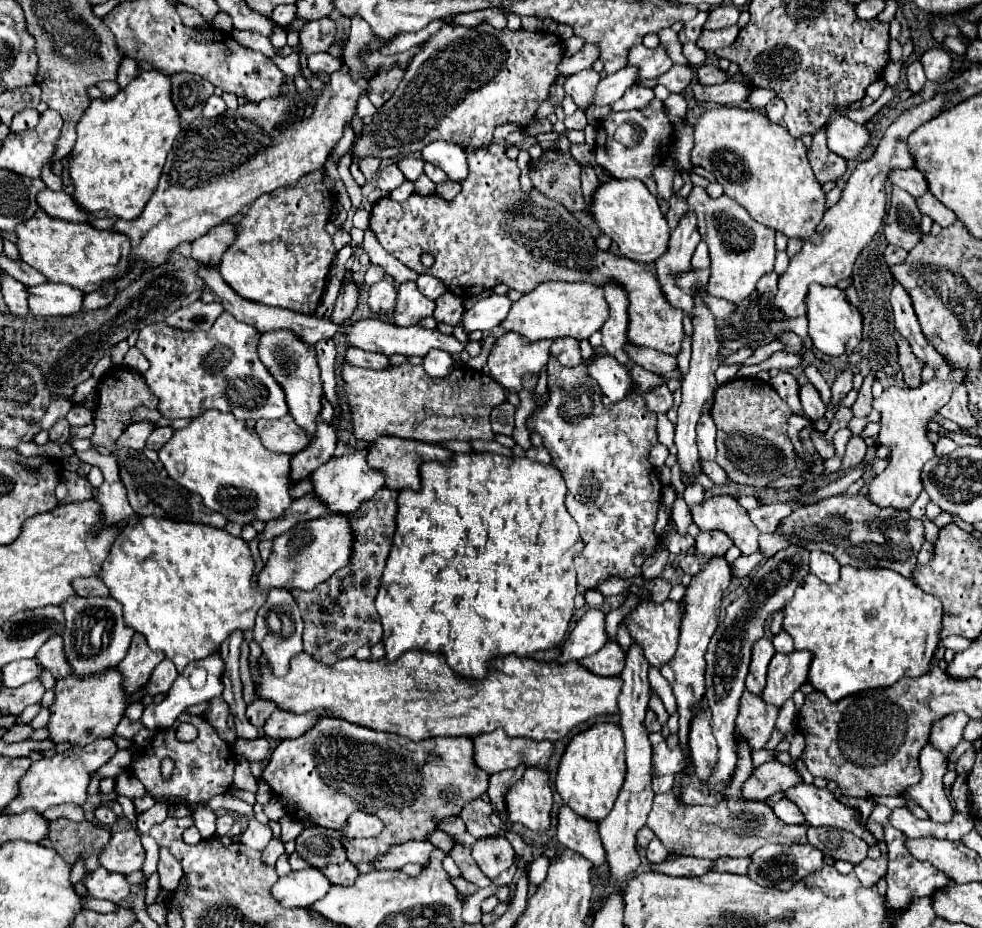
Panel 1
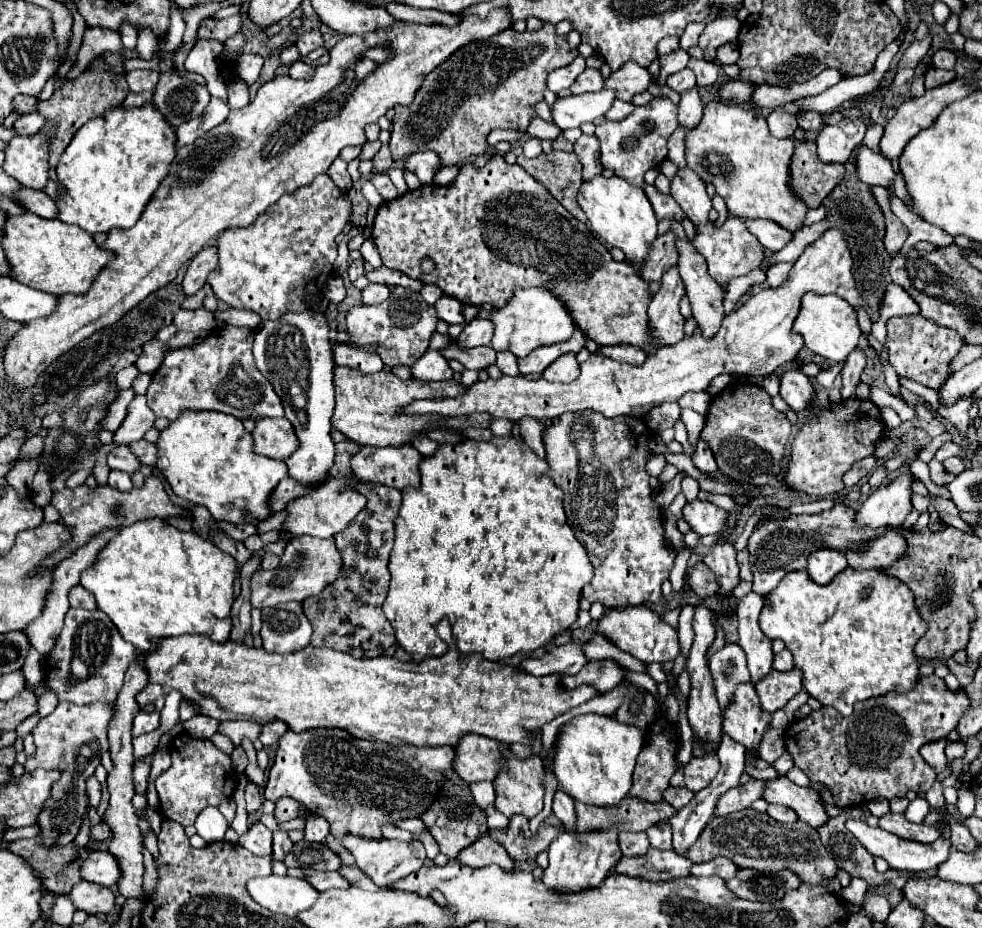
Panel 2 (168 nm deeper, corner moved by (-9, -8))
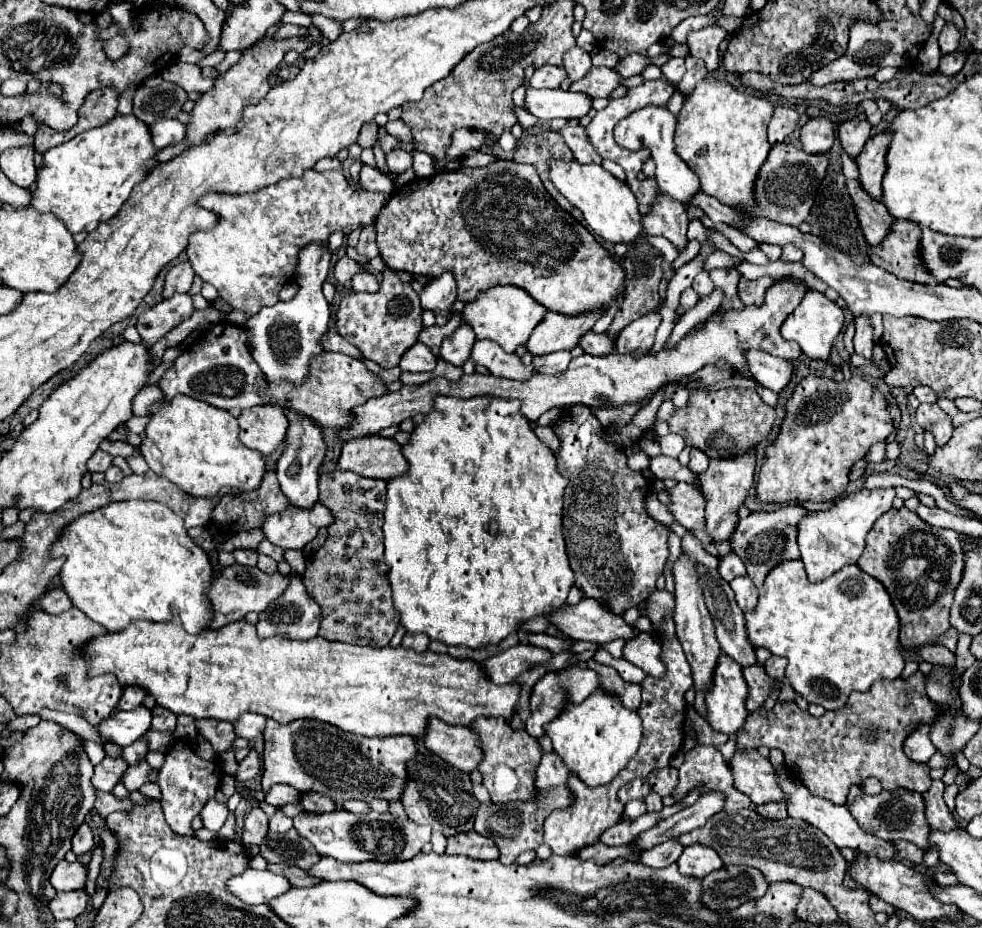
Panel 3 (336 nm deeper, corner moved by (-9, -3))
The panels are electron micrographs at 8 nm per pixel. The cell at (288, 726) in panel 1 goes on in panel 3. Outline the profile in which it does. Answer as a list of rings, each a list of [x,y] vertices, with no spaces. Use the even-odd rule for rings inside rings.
[[[247,713],[247,715],[239,717],[239,721],[235,723],[235,733],[237,733],[237,737],[255,739],[265,731],[265,723],[267,723],[267,717],[261,717],[261,715],[255,715],[255,713]]]

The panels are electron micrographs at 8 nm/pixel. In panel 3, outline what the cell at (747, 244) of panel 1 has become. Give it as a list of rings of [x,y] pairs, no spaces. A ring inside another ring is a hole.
[[[643,107],[635,113],[631,113],[629,117],[625,117],[617,127],[615,127],[615,141],[623,147],[647,147],[651,151],[651,157],[657,165],[657,171],[655,171],[655,179],[657,179],[657,185],[659,189],[681,201],[681,203],[689,203],[695,193],[701,191],[701,185],[699,185],[699,177],[697,173],[685,163],[679,159],[679,155],[675,153],[675,141],[673,141],[673,135],[675,135],[675,117],[669,113],[667,107]]]

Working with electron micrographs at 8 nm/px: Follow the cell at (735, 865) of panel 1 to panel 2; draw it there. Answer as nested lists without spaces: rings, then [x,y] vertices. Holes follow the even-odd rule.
[[[715,858],[715,860],[709,860],[709,862],[701,862],[701,864],[693,864],[691,866],[691,874],[693,876],[713,876],[713,874],[717,874],[717,876],[721,876],[723,880],[729,880],[729,878],[733,878],[735,874],[737,874],[737,866],[729,860],[729,858]]]

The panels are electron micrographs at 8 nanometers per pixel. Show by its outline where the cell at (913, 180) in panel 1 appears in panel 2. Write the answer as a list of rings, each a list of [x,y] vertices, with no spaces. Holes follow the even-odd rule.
[[[859,146],[857,156],[855,156],[855,168],[857,168],[857,176],[861,182],[869,184],[869,186],[891,186],[895,172],[889,160],[881,158],[879,154],[875,154],[873,150]]]

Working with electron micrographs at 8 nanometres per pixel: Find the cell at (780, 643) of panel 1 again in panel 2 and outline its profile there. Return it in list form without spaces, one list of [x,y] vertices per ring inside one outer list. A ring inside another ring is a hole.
[[[781,650],[779,654],[775,654],[773,668],[779,670],[779,672],[787,672],[787,670],[791,670],[791,668],[793,668],[793,656],[791,656],[791,652]]]

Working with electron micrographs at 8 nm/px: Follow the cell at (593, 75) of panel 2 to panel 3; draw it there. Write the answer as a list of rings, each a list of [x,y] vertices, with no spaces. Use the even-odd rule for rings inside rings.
[[[579,47],[569,49],[567,57],[563,59],[563,67],[567,69],[571,81],[579,81],[579,79],[583,79],[589,73],[589,69],[591,69],[591,57],[589,57],[589,53],[585,53]]]

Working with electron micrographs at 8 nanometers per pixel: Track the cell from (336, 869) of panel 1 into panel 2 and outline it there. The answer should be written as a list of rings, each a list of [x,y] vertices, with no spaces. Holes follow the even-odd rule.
[[[305,870],[305,880],[319,892],[329,888],[347,888],[351,886],[343,876],[337,872],[317,872],[317,870]]]

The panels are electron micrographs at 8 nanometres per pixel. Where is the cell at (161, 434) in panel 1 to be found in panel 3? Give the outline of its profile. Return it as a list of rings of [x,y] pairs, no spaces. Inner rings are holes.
[[[103,441],[101,449],[109,451],[111,455],[121,455],[121,457],[137,457],[137,455],[141,455],[141,449],[131,445],[131,443],[127,443],[127,441],[113,441],[113,443]]]

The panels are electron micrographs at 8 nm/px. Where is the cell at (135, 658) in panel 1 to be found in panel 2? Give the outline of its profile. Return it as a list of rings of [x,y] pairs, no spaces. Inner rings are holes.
[[[137,660],[125,672],[125,682],[123,682],[123,688],[119,692],[115,712],[113,712],[113,718],[109,722],[109,730],[107,730],[113,770],[107,776],[107,788],[111,792],[111,800],[109,800],[109,808],[105,810],[103,822],[113,832],[113,838],[111,838],[111,844],[109,844],[109,854],[115,854],[115,858],[119,858],[121,878],[117,882],[117,890],[125,898],[143,898],[143,842],[141,842],[143,838],[141,838],[141,830],[139,830],[139,818],[137,818],[135,808],[131,804],[131,798],[135,794],[135,790],[133,790],[133,764],[135,764],[135,758],[133,758],[133,746],[131,746],[131,728],[133,728],[133,718],[139,712],[139,706],[135,704],[135,696],[145,686],[147,686],[147,672],[141,666],[141,662]]]

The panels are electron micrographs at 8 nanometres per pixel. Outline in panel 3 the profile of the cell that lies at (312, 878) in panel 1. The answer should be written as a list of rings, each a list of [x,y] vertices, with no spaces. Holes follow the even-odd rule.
[[[247,869],[245,873],[231,877],[229,889],[247,905],[259,905],[287,893],[291,889],[291,883],[287,877],[275,875],[271,871]]]

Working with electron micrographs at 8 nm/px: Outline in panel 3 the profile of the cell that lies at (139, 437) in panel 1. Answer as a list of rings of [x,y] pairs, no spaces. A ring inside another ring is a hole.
[[[97,451],[95,453],[95,457],[91,457],[91,461],[87,463],[87,467],[89,467],[89,471],[93,473],[93,471],[107,471],[109,467],[113,467],[113,455],[109,455],[109,453],[105,453],[105,451]]]

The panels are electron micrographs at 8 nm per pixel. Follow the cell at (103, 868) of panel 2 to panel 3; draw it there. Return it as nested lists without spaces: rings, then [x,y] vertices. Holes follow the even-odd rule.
[[[65,859],[57,863],[57,867],[51,873],[51,885],[57,891],[75,891],[75,889],[85,889],[87,885],[87,877],[89,877],[89,869],[75,861],[75,863],[67,863]]]

